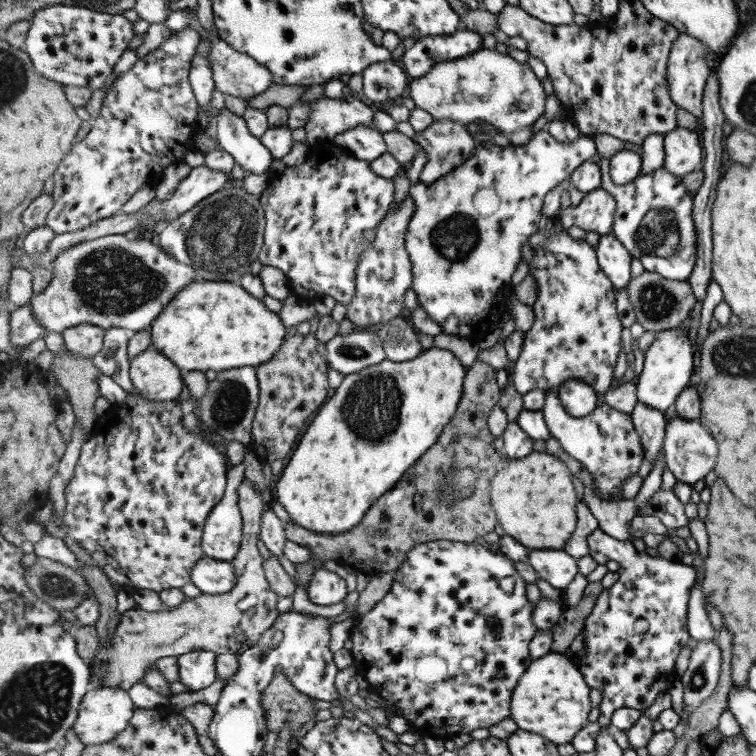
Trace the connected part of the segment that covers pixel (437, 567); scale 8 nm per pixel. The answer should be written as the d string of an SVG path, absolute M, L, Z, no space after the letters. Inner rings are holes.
M444 540L418 544L410 552L400 570L396 572L397 576L390 592L375 605L369 614L357 618L352 627L350 638L353 648L350 651L358 673L370 681L371 687L379 692L395 713L407 720L411 728L423 738L454 739L458 734L471 734L477 728L488 729L511 717L512 694L522 680L523 674L529 670L529 666L534 661L530 654L530 644L539 632L539 628L534 622L535 605L527 598L527 588L525 588L527 582L517 571L513 559L508 558L502 551L499 552L500 554L494 553L496 552L491 552L488 546L477 542ZM505 578L514 578L511 588L501 588L501 582Z

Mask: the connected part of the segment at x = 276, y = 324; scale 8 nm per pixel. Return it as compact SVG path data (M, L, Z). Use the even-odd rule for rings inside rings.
M195 280L187 285L187 290L183 290L183 294L175 297L175 302L171 301L171 306L159 314L158 320L150 326L150 332L153 334L153 347L170 358L183 372L258 367L271 360L287 339L287 326L280 312L271 312L260 298L255 298L239 283L219 281Z

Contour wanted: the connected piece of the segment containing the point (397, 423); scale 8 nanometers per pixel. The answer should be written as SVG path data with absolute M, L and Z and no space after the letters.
M431 346L413 360L405 362L395 362L385 359L383 362L367 367L361 372L346 375L341 386L334 392L333 396L320 408L312 418L308 426L307 433L300 439L298 445L289 456L290 462L286 465L276 486L275 500L281 503L284 510L289 514L289 518L297 522L307 530L313 530L317 533L343 533L354 529L366 517L367 511L375 505L385 494L393 491L395 486L406 476L409 471L437 442L441 434L450 425L451 419L458 412L458 406L462 400L464 385L469 368L465 366L454 351L443 349L442 347Z

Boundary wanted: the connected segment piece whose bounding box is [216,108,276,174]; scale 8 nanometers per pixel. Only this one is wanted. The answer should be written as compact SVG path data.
M225 108L225 110L221 110L221 114L219 114L216 122L216 137L219 139L221 148L231 153L233 157L235 157L236 163L239 164L246 173L265 174L267 170L271 168L273 160L276 159L274 154L271 153L262 139L251 134L245 117L237 116Z

